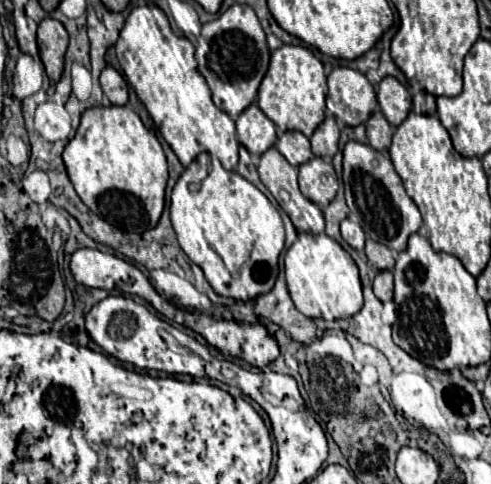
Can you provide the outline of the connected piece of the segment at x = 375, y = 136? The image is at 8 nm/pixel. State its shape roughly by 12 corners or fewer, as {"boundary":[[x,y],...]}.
{"boundary":[[379,110],[367,120],[369,144],[389,150],[393,126]]}

